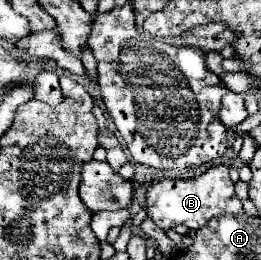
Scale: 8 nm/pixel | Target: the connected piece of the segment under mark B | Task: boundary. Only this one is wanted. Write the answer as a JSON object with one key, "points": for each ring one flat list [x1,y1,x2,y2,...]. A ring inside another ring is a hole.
{"points":[[212,166,208,172,194,180,158,180,148,188,148,214,158,218,162,230,170,230,176,224,188,228,202,228,210,218,220,214,242,214,242,202,234,194,234,182,228,176,228,166]]}

